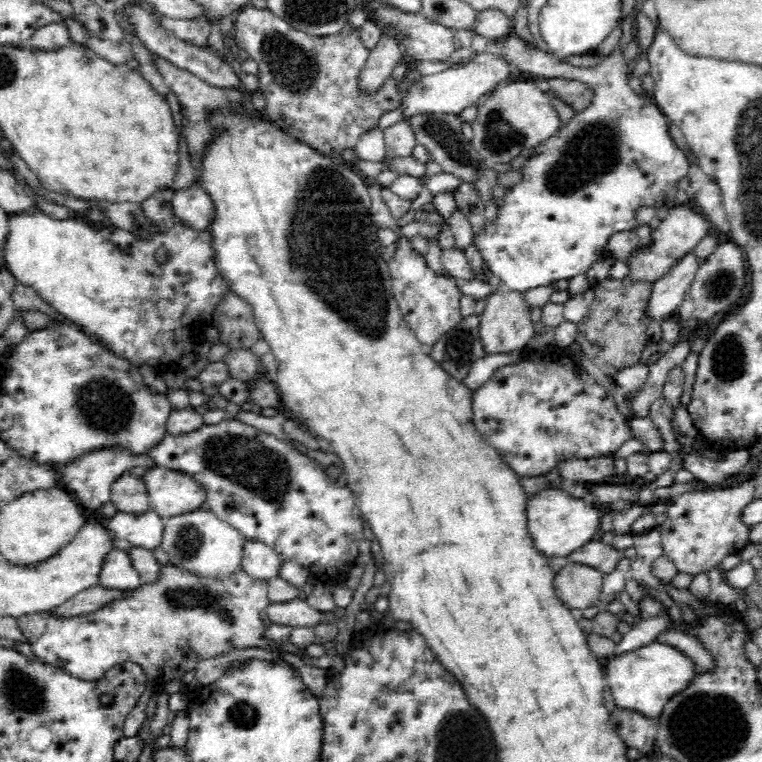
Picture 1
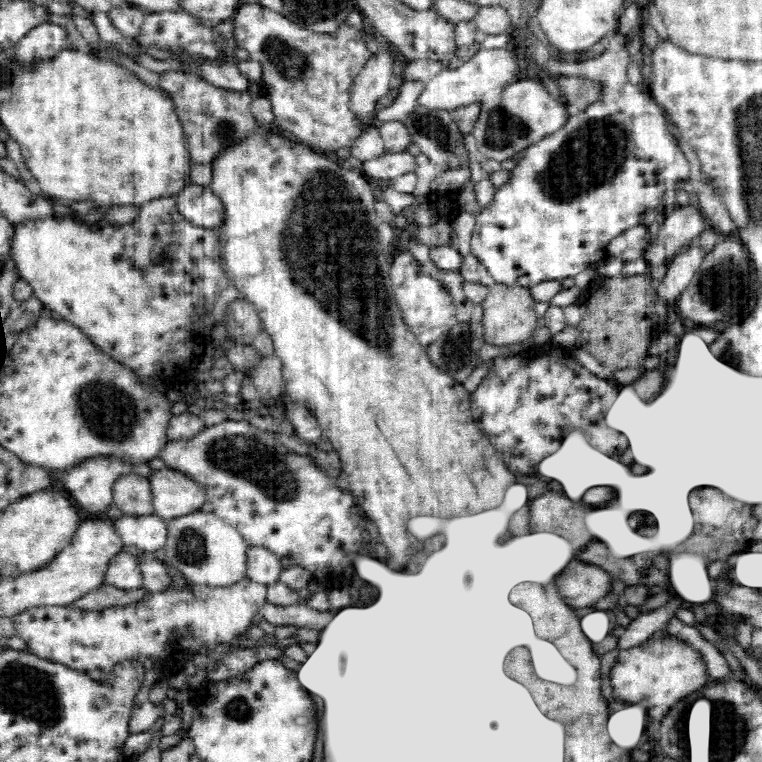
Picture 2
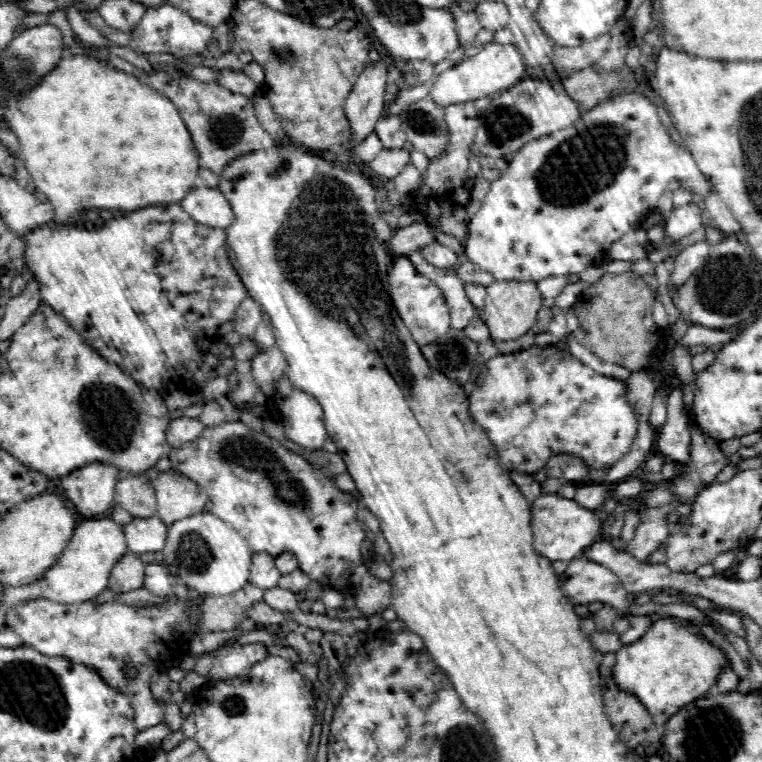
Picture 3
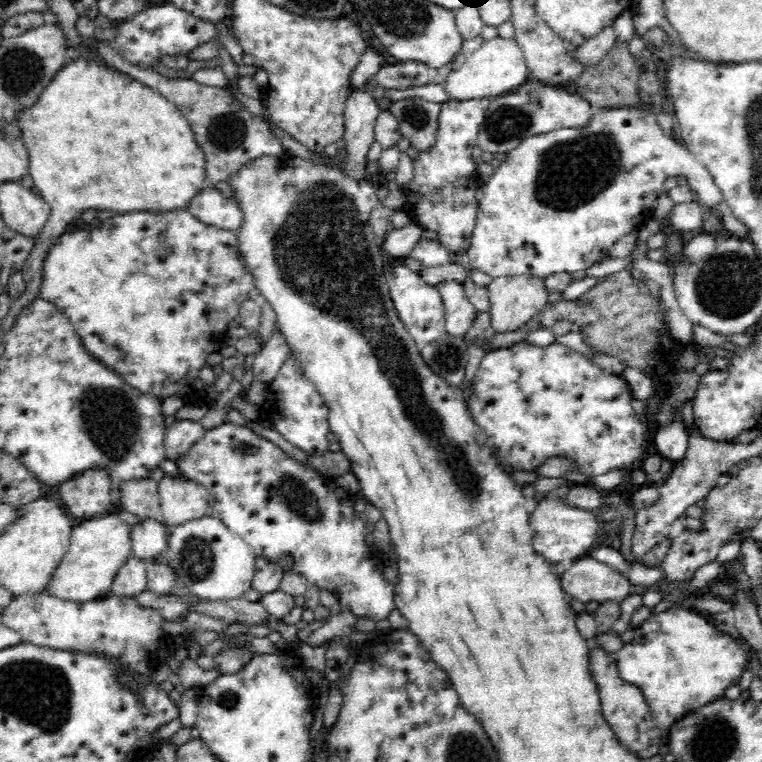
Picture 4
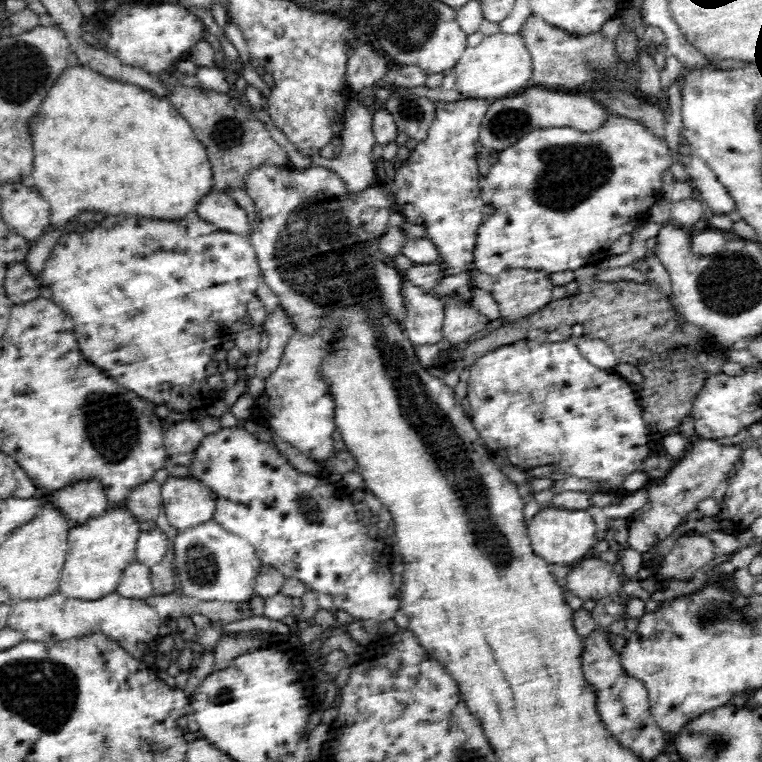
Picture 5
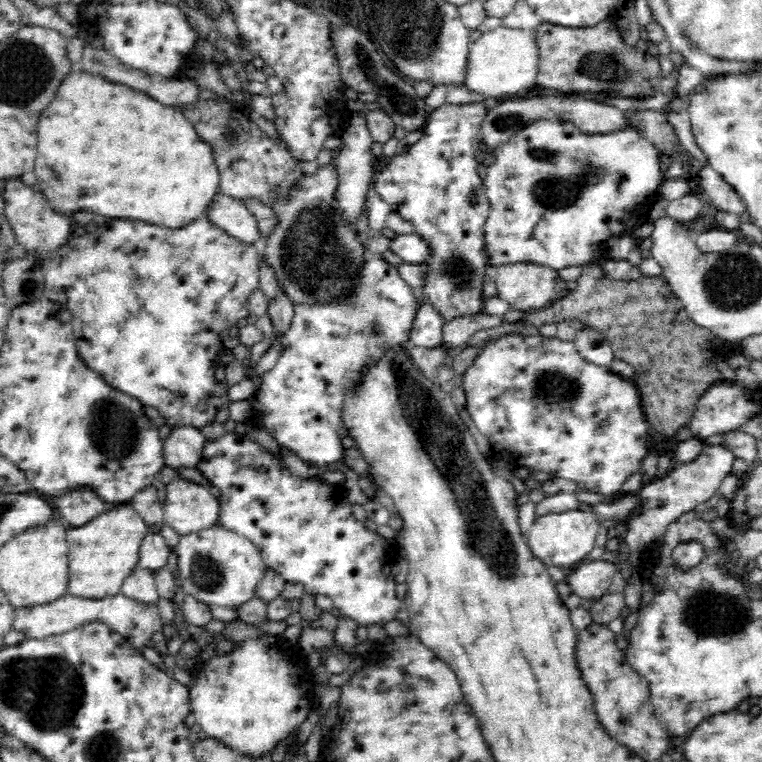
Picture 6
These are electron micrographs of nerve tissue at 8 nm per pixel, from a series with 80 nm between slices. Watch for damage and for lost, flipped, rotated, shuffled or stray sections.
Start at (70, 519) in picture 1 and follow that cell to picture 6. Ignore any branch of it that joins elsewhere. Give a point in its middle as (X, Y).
(32, 569)

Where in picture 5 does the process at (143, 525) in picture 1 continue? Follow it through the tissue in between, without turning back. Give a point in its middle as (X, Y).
(152, 544)

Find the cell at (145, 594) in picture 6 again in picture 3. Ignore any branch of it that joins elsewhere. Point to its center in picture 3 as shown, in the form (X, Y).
(128, 575)

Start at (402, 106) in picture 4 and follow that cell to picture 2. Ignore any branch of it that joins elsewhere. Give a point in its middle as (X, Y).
(434, 132)

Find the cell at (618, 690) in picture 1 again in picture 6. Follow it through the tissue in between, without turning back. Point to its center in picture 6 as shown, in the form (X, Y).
(708, 641)

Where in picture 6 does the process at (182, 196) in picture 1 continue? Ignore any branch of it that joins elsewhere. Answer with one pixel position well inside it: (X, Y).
(229, 214)

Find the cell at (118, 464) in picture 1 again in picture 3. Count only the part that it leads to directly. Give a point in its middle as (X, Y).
(91, 490)

